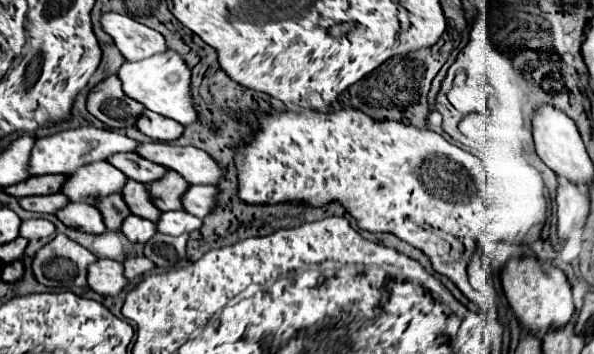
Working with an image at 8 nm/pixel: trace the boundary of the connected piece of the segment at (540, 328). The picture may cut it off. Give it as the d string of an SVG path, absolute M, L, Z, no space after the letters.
M521 256L521 258L509 258L501 270L501 284L505 290L505 296L515 312L515 316L521 322L521 328L525 328L531 334L547 332L549 328L565 326L573 314L573 298L571 298L571 286L557 266L549 262L541 262L533 256Z

